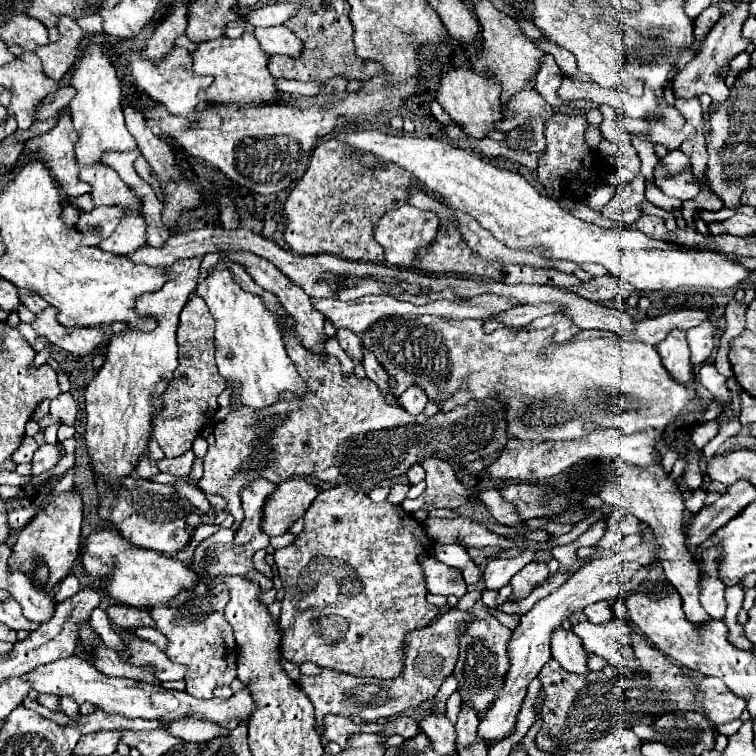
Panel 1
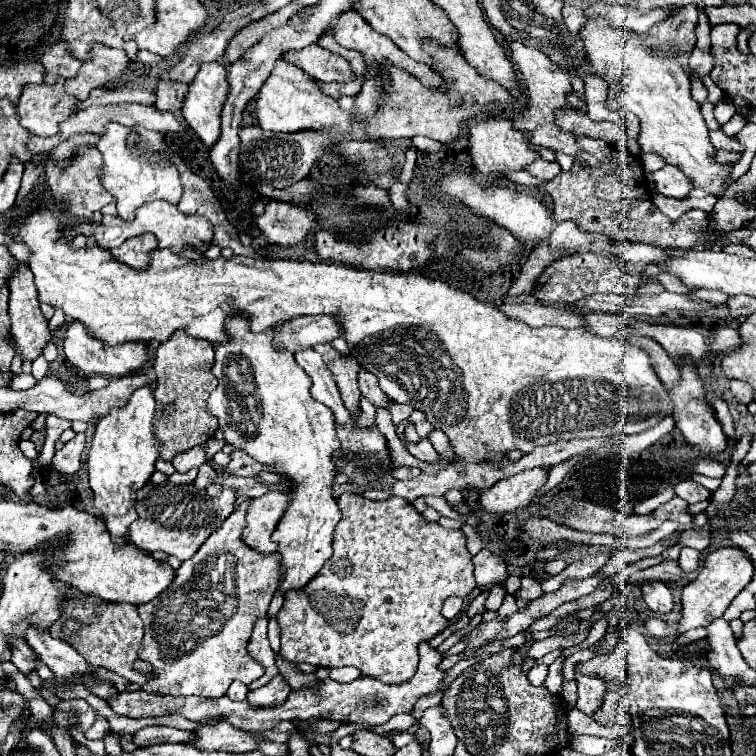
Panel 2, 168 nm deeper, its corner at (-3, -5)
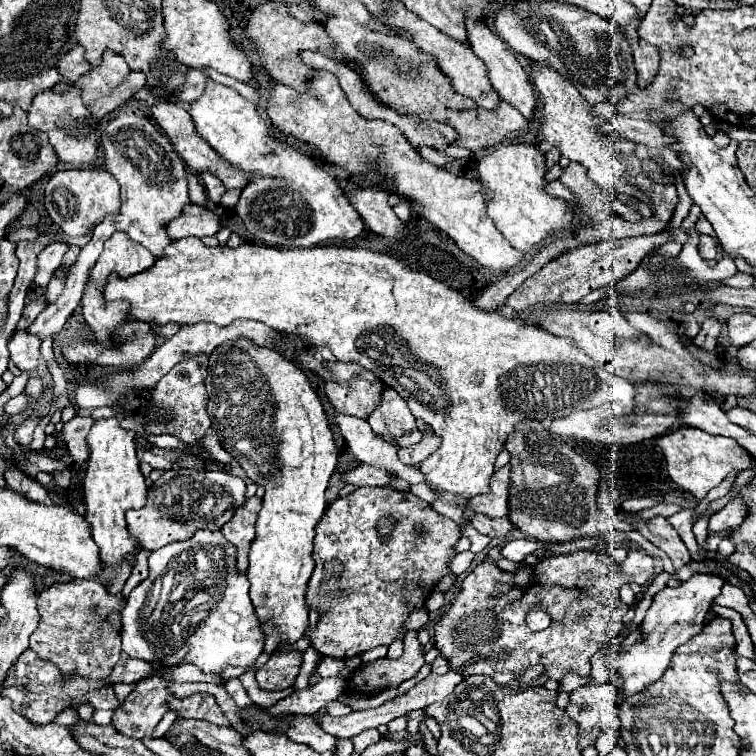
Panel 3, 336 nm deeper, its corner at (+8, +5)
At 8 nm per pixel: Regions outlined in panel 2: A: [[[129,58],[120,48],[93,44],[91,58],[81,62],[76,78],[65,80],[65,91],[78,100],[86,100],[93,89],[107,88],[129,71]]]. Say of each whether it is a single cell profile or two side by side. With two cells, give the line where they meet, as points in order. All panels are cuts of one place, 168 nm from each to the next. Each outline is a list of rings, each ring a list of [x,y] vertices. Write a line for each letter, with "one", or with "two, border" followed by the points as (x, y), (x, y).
A: one

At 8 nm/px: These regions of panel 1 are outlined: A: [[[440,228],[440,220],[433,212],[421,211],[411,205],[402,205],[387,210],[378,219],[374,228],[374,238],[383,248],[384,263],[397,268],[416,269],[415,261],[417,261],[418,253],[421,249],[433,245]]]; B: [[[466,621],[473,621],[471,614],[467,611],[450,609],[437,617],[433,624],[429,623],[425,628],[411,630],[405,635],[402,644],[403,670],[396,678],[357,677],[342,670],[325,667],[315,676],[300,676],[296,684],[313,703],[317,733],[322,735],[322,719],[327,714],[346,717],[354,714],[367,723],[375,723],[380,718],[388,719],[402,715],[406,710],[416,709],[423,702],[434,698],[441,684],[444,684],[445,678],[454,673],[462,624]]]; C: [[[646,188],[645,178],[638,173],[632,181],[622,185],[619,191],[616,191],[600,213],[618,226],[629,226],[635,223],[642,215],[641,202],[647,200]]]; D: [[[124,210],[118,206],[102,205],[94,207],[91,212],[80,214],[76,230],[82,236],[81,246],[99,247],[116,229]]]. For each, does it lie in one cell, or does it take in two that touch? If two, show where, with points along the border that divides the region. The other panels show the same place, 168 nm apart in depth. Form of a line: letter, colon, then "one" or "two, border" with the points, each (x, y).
A: one
B: one
C: one
D: one

